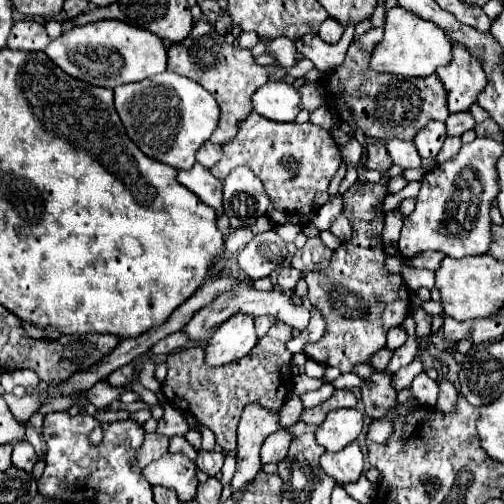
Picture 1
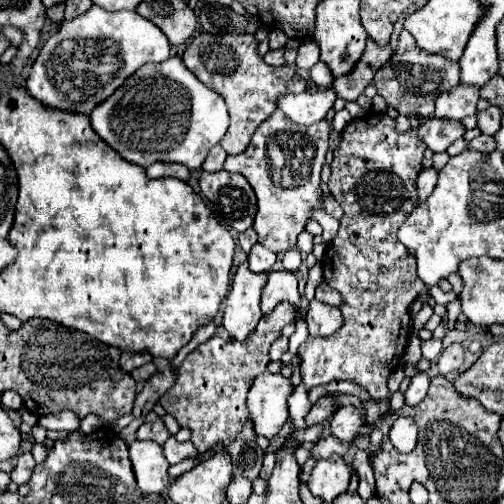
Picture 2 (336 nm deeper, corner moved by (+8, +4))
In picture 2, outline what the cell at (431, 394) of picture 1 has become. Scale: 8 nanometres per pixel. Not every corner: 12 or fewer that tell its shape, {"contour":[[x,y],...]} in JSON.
{"contour":[[426,373],[410,381],[404,405],[418,405],[430,385]]}

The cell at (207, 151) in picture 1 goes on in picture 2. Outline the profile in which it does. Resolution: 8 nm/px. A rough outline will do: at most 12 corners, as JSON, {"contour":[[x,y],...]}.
{"contour":[[220,145],[210,149],[202,169],[220,171],[226,151]]}

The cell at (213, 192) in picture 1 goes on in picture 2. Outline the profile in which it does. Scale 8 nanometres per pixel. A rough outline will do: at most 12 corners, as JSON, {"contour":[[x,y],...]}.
{"contour":[[152,163],[148,177],[178,177],[186,181],[190,171],[176,163]]}

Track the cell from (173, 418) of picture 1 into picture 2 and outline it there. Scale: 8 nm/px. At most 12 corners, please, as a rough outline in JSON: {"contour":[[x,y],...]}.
{"contour":[[162,419],[144,423],[136,439],[164,445],[170,437]]}

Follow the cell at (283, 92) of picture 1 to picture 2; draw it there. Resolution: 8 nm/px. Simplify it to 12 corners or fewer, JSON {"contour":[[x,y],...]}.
{"contour":[[334,89],[280,97],[290,121],[312,125],[334,107]]}

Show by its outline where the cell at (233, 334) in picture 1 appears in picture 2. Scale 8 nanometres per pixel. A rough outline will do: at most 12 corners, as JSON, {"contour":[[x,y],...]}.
{"contour":[[244,261],[230,285],[222,325],[244,341],[258,325],[266,273]]}

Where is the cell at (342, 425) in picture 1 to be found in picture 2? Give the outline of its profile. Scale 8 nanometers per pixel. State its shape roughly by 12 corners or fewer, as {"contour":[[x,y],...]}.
{"contour":[[340,407],[330,431],[340,441],[352,441],[364,425],[360,409]]}

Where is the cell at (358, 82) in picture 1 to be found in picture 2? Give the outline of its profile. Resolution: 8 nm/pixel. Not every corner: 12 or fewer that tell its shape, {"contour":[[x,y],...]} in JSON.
{"contour":[[408,31],[374,77],[402,115],[434,113],[460,65],[426,53]]}

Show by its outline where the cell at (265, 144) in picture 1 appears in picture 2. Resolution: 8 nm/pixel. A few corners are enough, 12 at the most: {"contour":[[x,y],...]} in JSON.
{"contour":[[276,111],[226,171],[258,199],[254,231],[296,247],[320,203],[330,125]]}

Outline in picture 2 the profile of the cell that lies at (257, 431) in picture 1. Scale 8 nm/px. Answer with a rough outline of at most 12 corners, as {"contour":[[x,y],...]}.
{"contour":[[264,371],[248,393],[258,435],[272,439],[288,421],[292,381]]}

